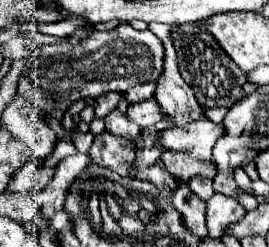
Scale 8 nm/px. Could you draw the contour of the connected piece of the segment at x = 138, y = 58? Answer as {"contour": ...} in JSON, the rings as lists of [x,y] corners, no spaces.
{"contour":[[[121,23],[111,31],[95,31],[69,53],[53,57],[31,57],[17,81],[17,95],[31,101],[43,115],[67,111],[83,97],[99,97],[107,91],[127,91],[137,83],[159,79],[163,71],[163,43],[149,29],[137,31]]]}

